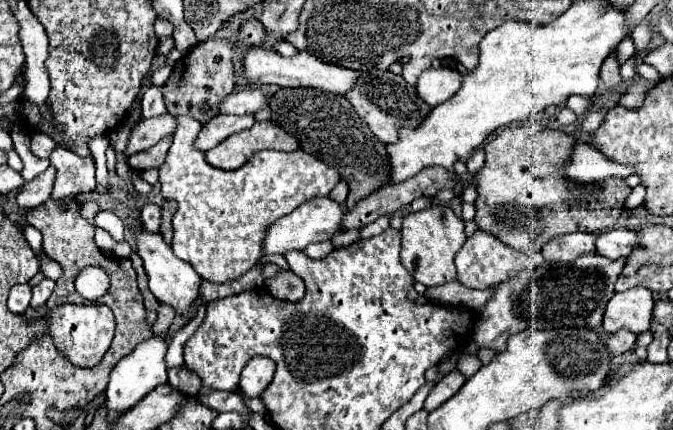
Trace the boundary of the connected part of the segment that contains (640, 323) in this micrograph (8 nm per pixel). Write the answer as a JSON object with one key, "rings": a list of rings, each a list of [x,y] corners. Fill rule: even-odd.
{"rings":[[[633,287],[625,293],[615,293],[607,303],[603,315],[603,331],[615,333],[619,329],[629,329],[633,333],[643,333],[649,329],[651,311],[655,297],[645,287]]]}

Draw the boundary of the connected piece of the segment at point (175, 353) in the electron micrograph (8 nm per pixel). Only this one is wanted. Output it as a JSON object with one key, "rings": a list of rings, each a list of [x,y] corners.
{"rings":[[[205,303],[197,307],[197,313],[189,319],[187,325],[183,325],[171,339],[169,343],[169,351],[167,351],[167,367],[181,367],[183,365],[183,347],[187,343],[187,339],[197,331],[197,327],[203,323],[205,319]]]}

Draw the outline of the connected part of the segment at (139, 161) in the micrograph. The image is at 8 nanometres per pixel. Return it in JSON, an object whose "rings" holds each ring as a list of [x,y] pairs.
{"rings":[[[167,135],[167,137],[161,139],[157,145],[149,147],[149,149],[145,149],[145,151],[141,151],[141,153],[131,155],[131,157],[129,157],[129,165],[131,165],[133,169],[141,169],[141,171],[143,171],[143,169],[151,169],[151,167],[161,167],[161,163],[165,161],[167,151],[169,151],[169,147],[171,147],[171,141],[173,141],[173,137]]]}

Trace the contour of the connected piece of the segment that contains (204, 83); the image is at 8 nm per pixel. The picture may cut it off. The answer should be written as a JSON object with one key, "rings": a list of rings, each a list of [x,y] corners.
{"rings":[[[209,39],[199,43],[175,65],[171,77],[165,83],[165,101],[173,117],[189,115],[201,123],[207,123],[217,115],[217,103],[221,97],[235,91],[233,81],[233,43],[229,39]]]}

